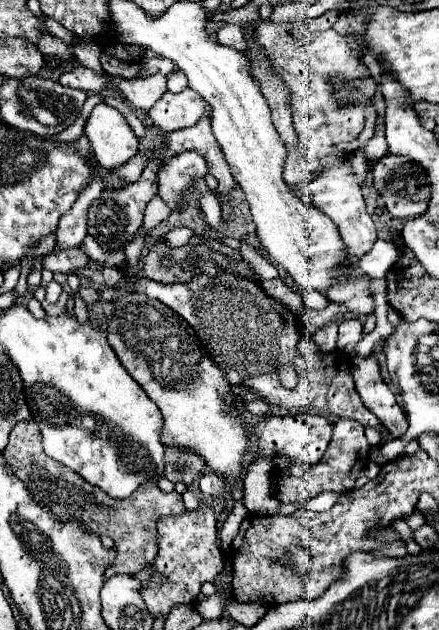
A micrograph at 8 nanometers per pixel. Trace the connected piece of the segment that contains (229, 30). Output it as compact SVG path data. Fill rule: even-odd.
M223 25L217 31L217 41L221 45L233 47L237 51L247 51L247 39L245 39L245 29L241 25Z

